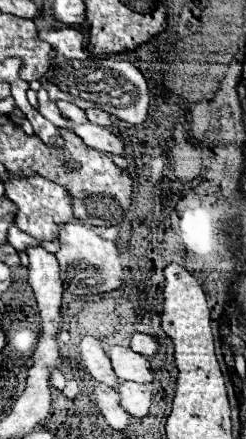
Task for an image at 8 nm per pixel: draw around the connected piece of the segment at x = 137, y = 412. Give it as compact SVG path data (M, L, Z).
M123 382L119 388L121 406L135 418L143 418L151 408L151 388L147 384Z

